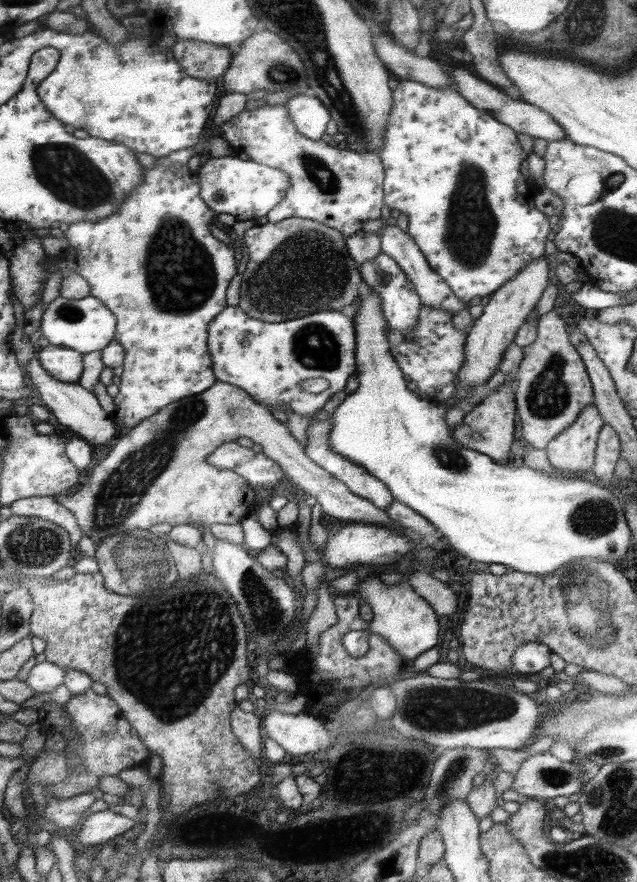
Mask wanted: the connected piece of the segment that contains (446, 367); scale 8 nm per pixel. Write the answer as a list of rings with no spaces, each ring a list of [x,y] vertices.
[[[422,306],[419,322],[406,339],[393,338],[391,351],[404,374],[421,395],[446,402],[455,393],[458,369],[464,362],[467,329],[458,331],[452,325],[452,314],[431,306]]]

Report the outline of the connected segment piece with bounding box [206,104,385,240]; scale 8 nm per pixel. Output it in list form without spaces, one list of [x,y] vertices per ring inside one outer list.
[[[284,104],[264,105],[248,111],[244,108],[228,122],[209,128],[207,141],[212,132],[224,138],[236,153],[245,152],[250,160],[283,170],[291,176],[287,196],[267,216],[270,223],[282,223],[296,217],[314,220],[336,229],[347,240],[360,232],[364,223],[381,219],[385,168],[379,155],[342,150],[331,141],[305,137],[292,124]]]

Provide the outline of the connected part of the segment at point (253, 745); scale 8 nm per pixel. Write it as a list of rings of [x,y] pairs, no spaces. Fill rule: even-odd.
[[[239,707],[232,712],[232,729],[240,744],[250,752],[254,760],[264,758],[264,730],[260,718],[253,713],[244,712]]]

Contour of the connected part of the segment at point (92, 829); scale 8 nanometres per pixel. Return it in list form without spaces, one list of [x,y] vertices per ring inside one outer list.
[[[109,808],[89,815],[78,835],[78,841],[86,846],[100,846],[132,831],[137,824],[136,820]]]

